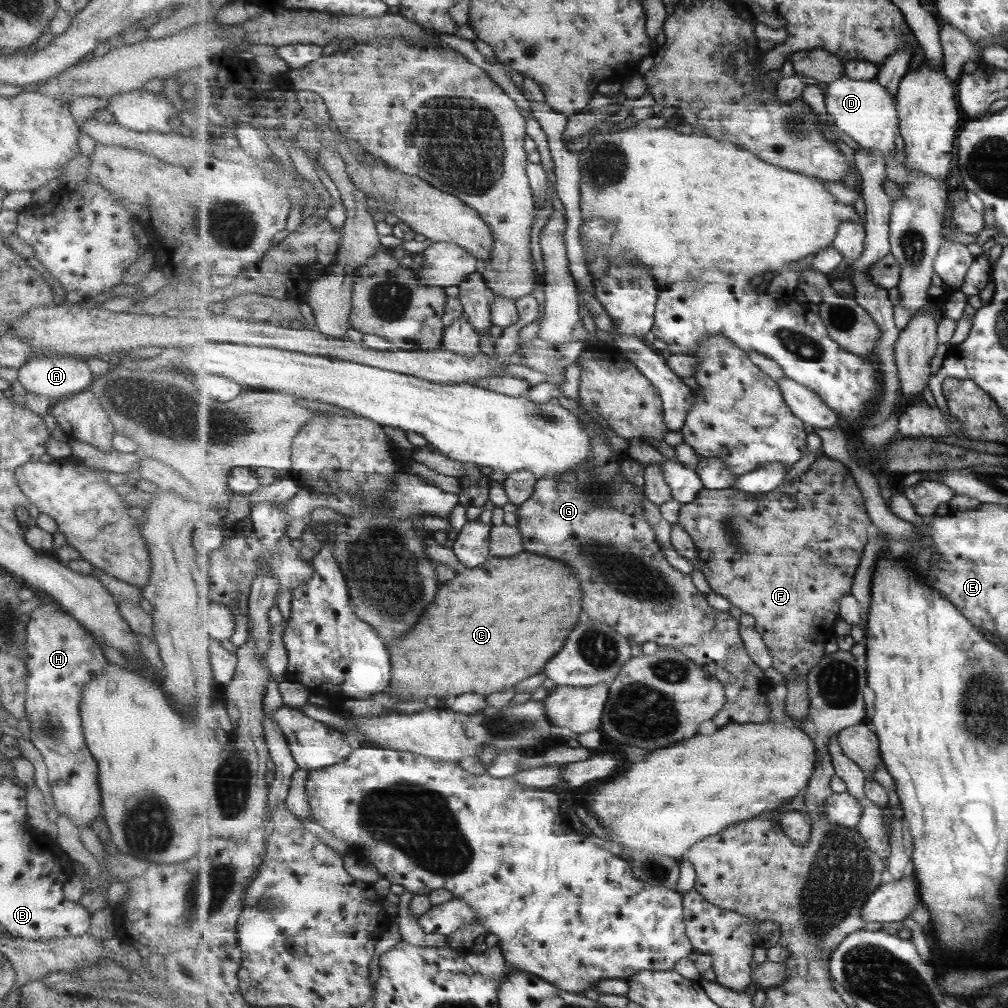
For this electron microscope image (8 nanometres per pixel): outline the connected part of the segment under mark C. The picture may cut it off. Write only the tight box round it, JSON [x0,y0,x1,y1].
[383,550,584,701]

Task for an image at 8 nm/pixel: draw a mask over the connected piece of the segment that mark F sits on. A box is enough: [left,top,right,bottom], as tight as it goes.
[678,457,873,680]

